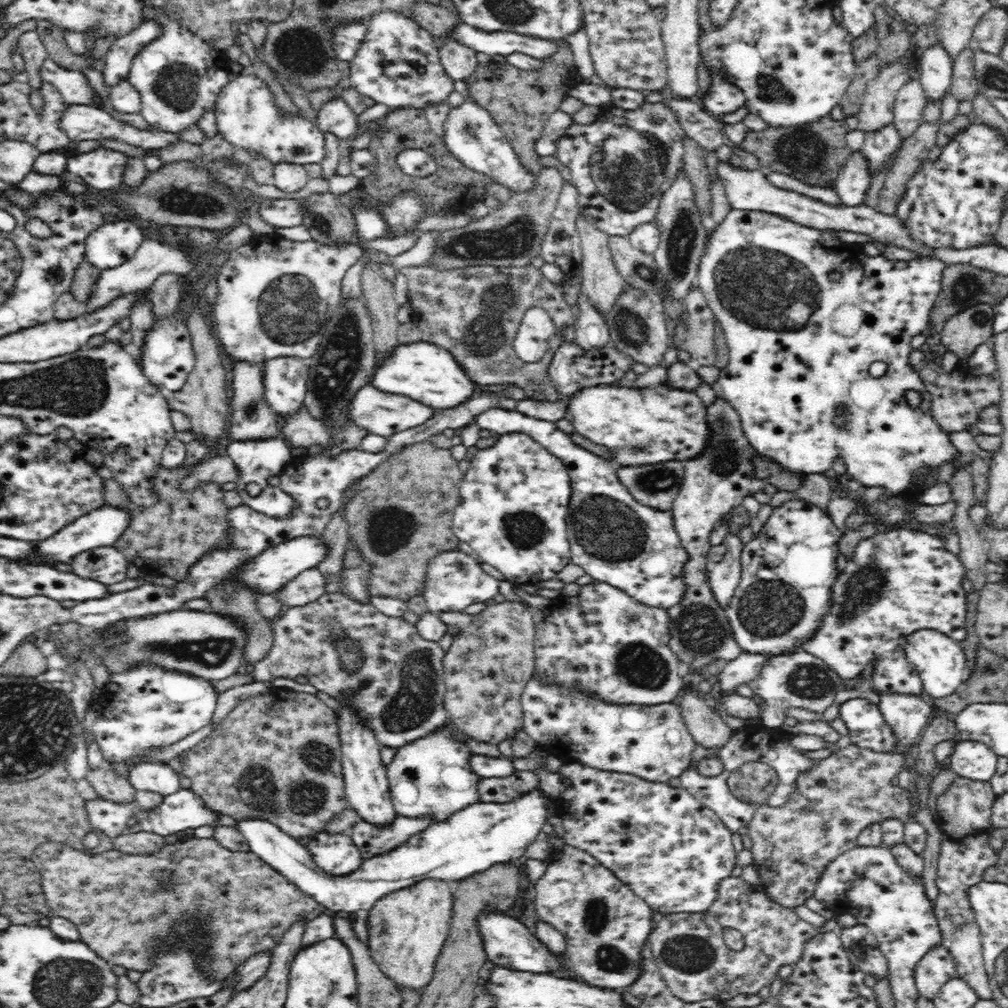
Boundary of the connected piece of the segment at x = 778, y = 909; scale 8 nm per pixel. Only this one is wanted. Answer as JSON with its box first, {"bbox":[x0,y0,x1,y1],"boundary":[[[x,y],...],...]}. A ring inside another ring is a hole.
{"bbox":[648,876,820,1003],"boundary":[[[729,876],[721,880],[716,900],[706,912],[666,913],[656,921],[648,943],[657,969],[670,992],[676,998],[692,1003],[704,1000],[730,1000],[738,994],[758,994],[764,986],[770,986],[774,982],[782,966],[793,966],[800,960],[806,942],[819,932],[820,928],[800,919],[793,909],[774,902],[758,886],[745,882],[741,877]],[[727,930],[742,934],[744,942],[740,950],[731,949],[725,943],[723,937]]]}

